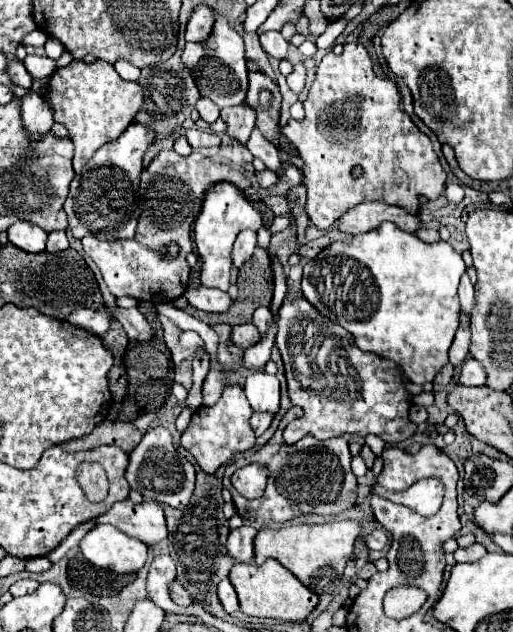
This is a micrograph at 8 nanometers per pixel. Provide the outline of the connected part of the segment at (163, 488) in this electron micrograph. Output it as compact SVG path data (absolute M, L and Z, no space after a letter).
M155 427L149 429L141 443L133 449L129 455L129 465L125 473L131 489L139 491L147 501L157 501L157 503L167 503L173 509L185 509L191 501L193 489L195 489L195 469L183 457L171 441L171 433L165 427Z

